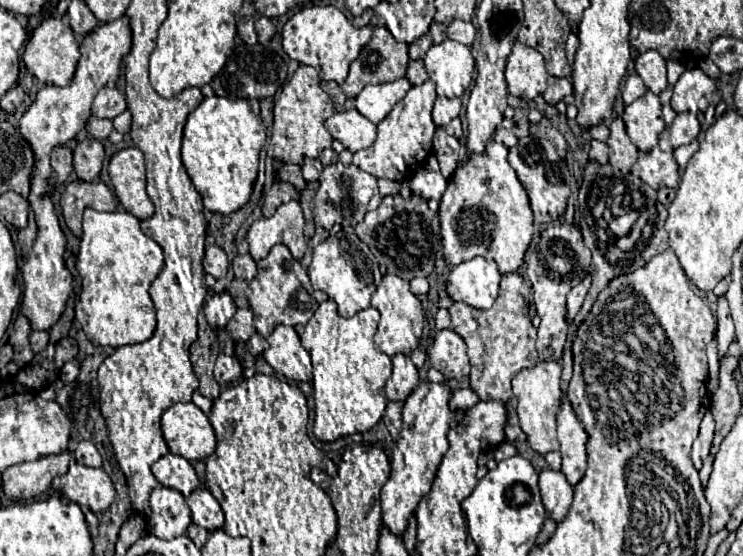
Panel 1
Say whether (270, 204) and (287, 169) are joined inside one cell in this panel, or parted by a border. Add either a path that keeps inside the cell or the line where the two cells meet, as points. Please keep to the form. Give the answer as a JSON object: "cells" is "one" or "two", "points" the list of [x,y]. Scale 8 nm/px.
{"cells":"two","points":[[278,180],[289,182],[290,184],[292,184],[292,186],[294,186],[294,188],[296,188],[296,190],[299,191]]}

